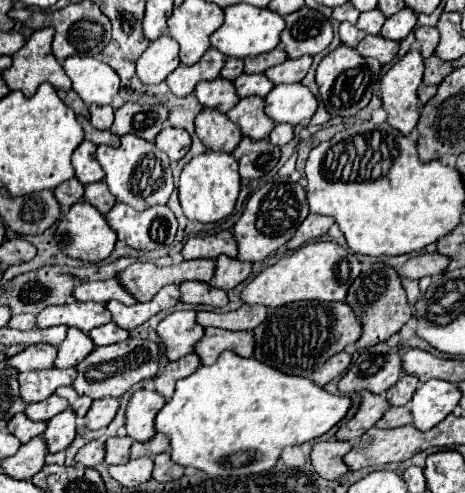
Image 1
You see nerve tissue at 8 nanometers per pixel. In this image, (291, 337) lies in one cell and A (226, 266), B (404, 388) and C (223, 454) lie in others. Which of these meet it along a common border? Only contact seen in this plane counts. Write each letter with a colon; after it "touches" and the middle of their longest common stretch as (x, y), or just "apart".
A: apart
B: apart
C: touches (278, 369)

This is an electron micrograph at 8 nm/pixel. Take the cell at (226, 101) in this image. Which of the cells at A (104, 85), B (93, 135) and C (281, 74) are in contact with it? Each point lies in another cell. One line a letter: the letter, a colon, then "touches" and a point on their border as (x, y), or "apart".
A: apart
B: apart
C: apart

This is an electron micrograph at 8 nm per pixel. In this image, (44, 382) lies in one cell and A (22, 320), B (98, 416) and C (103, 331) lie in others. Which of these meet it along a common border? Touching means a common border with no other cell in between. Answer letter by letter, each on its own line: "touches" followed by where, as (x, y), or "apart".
A: apart
B: apart
C: apart

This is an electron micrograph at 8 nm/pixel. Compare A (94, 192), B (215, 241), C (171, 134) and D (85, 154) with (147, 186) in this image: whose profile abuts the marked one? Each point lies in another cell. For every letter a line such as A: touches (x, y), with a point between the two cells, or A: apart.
A: touches (110, 190)
B: apart
C: touches (162, 151)
D: touches (99, 163)

